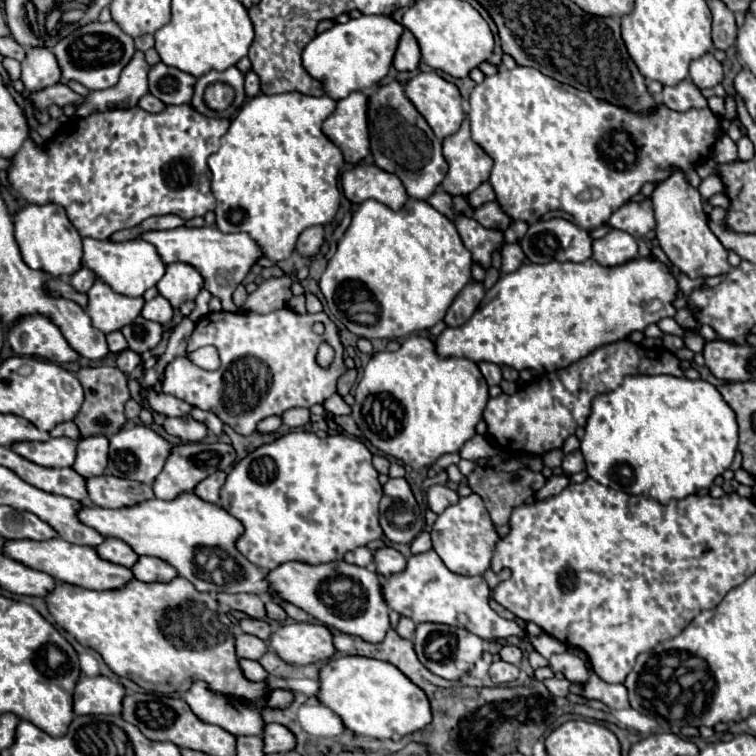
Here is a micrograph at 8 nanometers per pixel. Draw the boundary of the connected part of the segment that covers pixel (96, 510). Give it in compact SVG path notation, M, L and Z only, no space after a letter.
M180 493L176 499L148 499L130 507L102 509L84 501L76 511L78 521L96 529L104 537L116 537L128 543L138 555L158 557L170 563L198 591L206 593L258 593L268 595L264 571L250 565L246 557L234 549L234 537L242 533L236 517L214 503L206 503L194 493Z

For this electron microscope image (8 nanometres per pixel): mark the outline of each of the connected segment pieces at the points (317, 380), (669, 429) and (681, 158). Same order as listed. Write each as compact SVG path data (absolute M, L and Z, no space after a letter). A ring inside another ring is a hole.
M288 307L266 315L226 311L208 313L196 323L186 351L196 351L204 345L218 349L220 367L216 371L206 371L194 365L188 357L176 357L166 367L162 387L166 393L198 409L216 413L240 435L254 433L256 425L264 417L282 415L292 407L310 409L316 403L324 403L336 393L338 377L346 373L342 359L344 347L340 343L336 325L326 313L298 315ZM316 321L326 325L324 335L316 335L312 331ZM322 341L336 351L336 359L330 363L330 367L320 367L316 361L316 351Z
M634 375L626 377L614 391L598 395L592 401L592 415L586 423L580 451L586 459L586 471L594 481L630 495L646 495L666 505L670 499L684 499L710 487L730 467L736 447L738 423L734 411L722 401L714 385L702 379L692 381L672 375Z
M522 65L514 69L500 69L486 77L472 89L468 101L472 141L494 159L490 185L494 185L502 209L506 209L514 221L526 223L534 223L550 211L564 211L586 231L604 225L616 209L640 193L644 183L668 179L674 167L688 171L698 167L702 161L708 161L722 131L720 117L714 115L710 107L678 113L668 109L664 103L658 103L656 109L648 113L634 113L602 101L592 93L554 81L534 67Z

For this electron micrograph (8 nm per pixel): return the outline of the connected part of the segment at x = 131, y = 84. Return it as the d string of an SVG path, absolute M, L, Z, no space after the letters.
M138 51L130 65L122 71L118 85L102 91L92 91L84 105L76 109L76 117L88 117L94 111L106 109L130 109L136 107L142 95L148 93L148 69L150 65L144 59L144 53Z

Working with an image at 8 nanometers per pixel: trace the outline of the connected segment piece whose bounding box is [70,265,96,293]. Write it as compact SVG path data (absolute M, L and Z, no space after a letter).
M82 265L82 269L72 277L70 285L72 285L78 293L86 293L86 291L92 287L94 281L96 281L94 273L90 273L90 269L86 269L86 265Z

